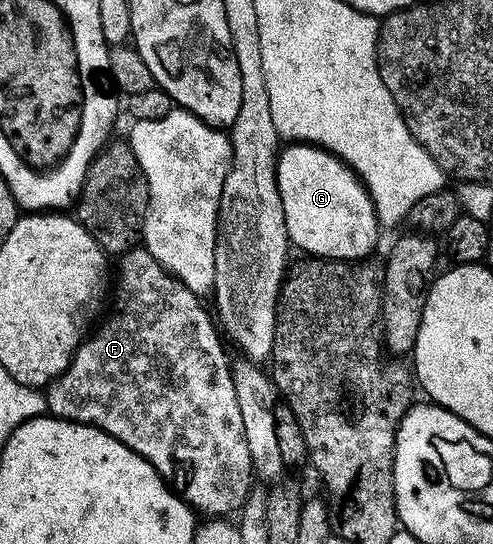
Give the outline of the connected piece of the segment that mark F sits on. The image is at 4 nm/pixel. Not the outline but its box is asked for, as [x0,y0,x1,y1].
[44,247,252,518]

